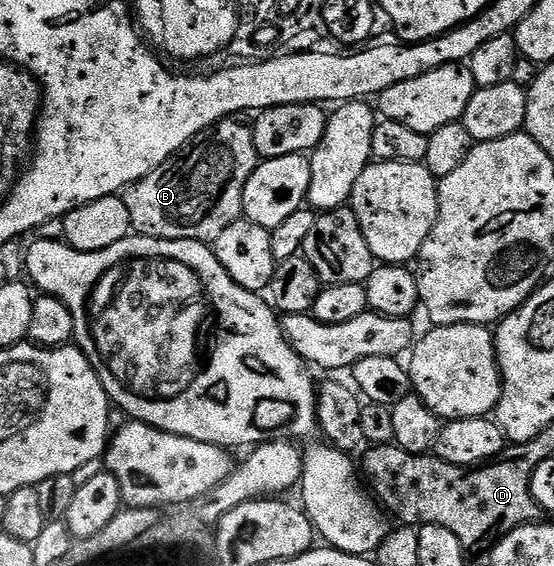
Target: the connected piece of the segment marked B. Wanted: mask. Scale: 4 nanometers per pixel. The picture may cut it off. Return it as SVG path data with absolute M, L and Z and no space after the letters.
M228 118L218 120L212 128L196 136L182 152L172 156L157 170L145 178L130 184L122 193L125 206L129 206L131 227L140 236L152 236L158 240L201 240L213 242L233 222L243 216L245 182L261 162L259 151L255 148L252 125L242 124L242 119Z

